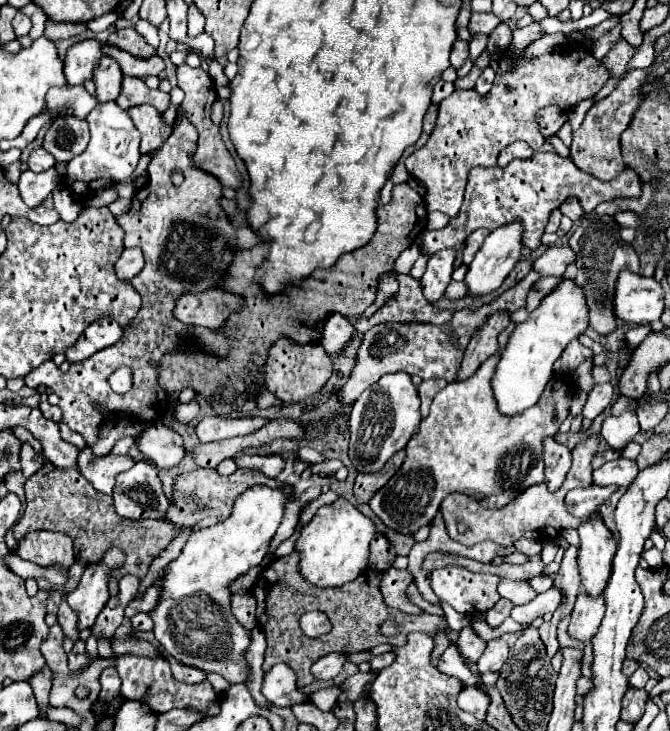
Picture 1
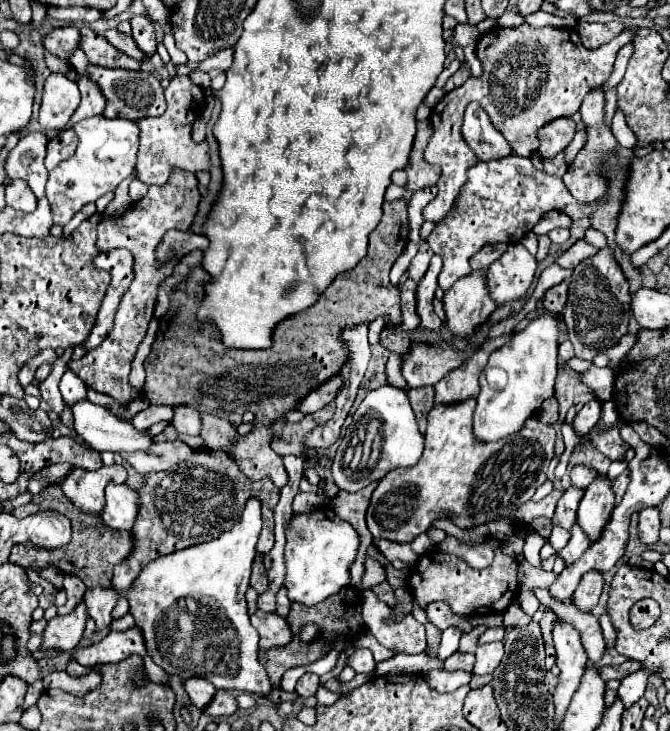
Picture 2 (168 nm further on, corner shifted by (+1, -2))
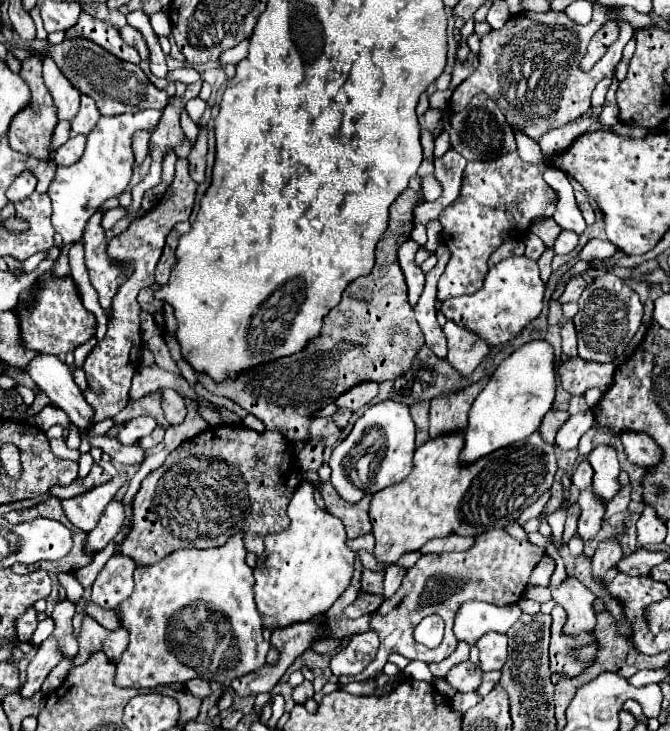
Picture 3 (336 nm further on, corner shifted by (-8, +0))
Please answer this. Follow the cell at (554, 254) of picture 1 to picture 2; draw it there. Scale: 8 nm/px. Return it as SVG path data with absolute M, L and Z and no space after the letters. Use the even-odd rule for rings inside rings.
M580 239L580 241L576 241L556 263L558 263L560 267L570 267L570 269L574 269L580 261L584 261L586 257L592 257L596 251L598 251L596 247L592 247L592 245L590 245L588 241L584 241L584 239Z

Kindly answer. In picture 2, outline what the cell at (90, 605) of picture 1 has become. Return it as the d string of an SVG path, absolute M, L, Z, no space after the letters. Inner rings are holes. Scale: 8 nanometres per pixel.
M84 601L66 617L54 617L48 621L44 633L42 633L42 645L40 651L56 649L58 653L72 651L78 647L86 625L86 605Z

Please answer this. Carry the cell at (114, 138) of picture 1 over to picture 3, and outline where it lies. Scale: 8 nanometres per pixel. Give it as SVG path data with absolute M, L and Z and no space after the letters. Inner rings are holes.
M145 109L141 113L123 113L113 117L101 117L93 131L87 135L87 147L83 157L71 167L57 167L55 179L49 187L49 197L53 203L53 227L63 237L63 245L73 243L83 237L83 229L89 217L99 209L99 205L111 197L119 197L133 177L135 155L133 137L139 131L149 131L161 119L161 111Z

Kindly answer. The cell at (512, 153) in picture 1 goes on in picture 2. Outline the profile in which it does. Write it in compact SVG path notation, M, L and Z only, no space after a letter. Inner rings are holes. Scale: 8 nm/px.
M472 101L464 113L462 137L480 161L494 161L512 153L512 147L498 131L488 131L488 123L492 121L488 119L486 111Z

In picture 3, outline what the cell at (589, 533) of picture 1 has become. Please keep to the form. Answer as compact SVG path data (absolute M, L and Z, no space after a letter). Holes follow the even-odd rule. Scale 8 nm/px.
M601 445L595 447L589 453L589 463L595 469L593 475L593 489L597 497L603 497L603 503L609 503L621 489L619 485L619 463L617 463L617 453L613 447Z

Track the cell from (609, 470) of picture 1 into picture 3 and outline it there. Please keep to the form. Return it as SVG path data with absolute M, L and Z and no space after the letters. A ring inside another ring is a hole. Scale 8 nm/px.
M587 459L579 461L579 465L577 465L577 471L573 473L571 481L573 481L573 485L575 485L577 489L581 489L581 491L591 487L591 483L593 483L593 469L591 469L591 463L589 463Z

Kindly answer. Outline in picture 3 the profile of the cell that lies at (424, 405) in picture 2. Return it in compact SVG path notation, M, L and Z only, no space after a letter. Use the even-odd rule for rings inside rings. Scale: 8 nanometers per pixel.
M419 401L411 405L411 415L417 425L417 445L421 447L429 437L427 437L427 417L429 417L429 401Z

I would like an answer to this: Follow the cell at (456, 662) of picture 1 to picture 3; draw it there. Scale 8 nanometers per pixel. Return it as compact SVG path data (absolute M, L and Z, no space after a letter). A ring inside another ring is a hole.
M500 670L485 672L482 677L481 685L477 688L476 692L484 697L492 691L493 687L495 687L495 685L499 682L500 678Z

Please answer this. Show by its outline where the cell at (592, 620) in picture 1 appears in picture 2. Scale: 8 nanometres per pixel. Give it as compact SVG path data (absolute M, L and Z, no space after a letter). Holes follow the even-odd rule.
M588 571L580 579L580 583L578 583L576 591L574 591L574 603L576 603L576 607L580 611L590 613L590 609L598 603L598 597L602 593L602 585L604 585L602 573L600 571Z

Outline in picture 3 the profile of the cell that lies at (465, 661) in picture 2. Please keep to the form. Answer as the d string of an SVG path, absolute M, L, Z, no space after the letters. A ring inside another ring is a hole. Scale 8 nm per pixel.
M471 661L459 663L455 665L445 679L449 681L451 687L455 687L459 693L467 693L467 691L475 691L481 685L481 669L477 665L473 665Z

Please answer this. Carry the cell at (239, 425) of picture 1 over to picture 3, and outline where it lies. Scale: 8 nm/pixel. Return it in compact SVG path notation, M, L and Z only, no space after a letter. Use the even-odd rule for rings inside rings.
M163 389L163 411L165 411L165 419L169 421L169 425L183 423L185 415L187 415L183 397L179 393L175 393L173 389Z

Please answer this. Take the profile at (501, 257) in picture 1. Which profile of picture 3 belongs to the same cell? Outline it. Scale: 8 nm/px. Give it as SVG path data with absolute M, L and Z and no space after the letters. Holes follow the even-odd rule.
M447 321L443 325L443 331L447 335L447 345L449 345L449 355L447 361L463 375L471 375L471 371L481 363L481 359L489 353L489 345L481 339L475 337L471 331L465 331L461 325L455 325L455 321Z

